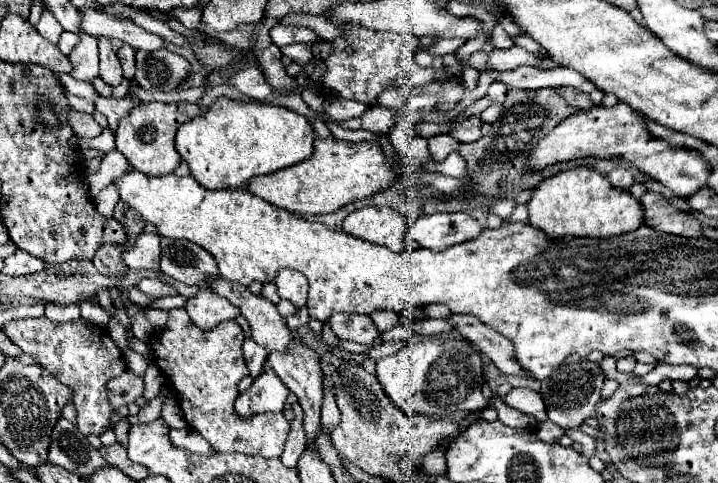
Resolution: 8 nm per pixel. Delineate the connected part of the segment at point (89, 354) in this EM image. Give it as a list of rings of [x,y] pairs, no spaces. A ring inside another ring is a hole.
[[[40,317],[10,321],[2,329],[14,345],[18,345],[24,353],[36,357],[52,377],[74,391],[74,405],[78,411],[76,425],[84,435],[102,435],[112,427],[110,417],[114,415],[114,409],[108,401],[106,383],[122,375],[126,367],[122,351],[112,345],[112,339],[108,337],[108,331],[104,327],[98,327],[86,319],[80,319],[78,323],[52,323],[50,319]]]

